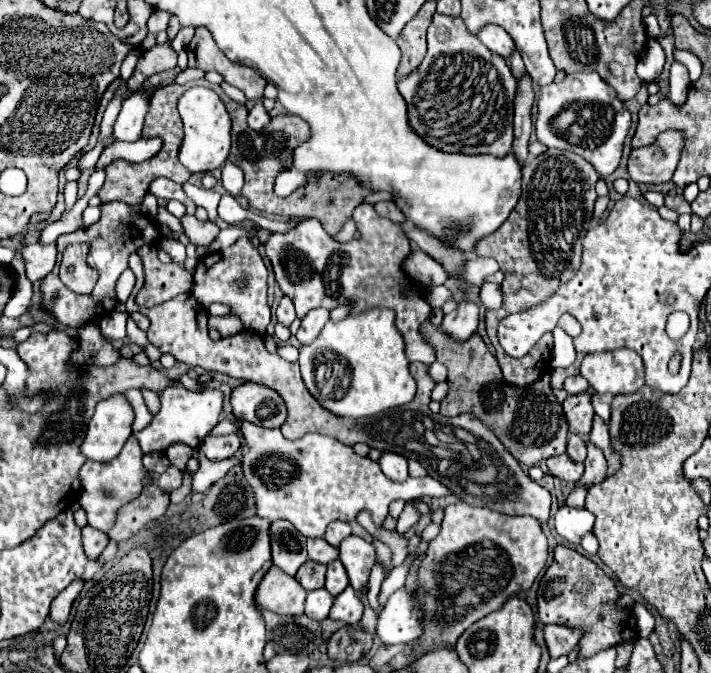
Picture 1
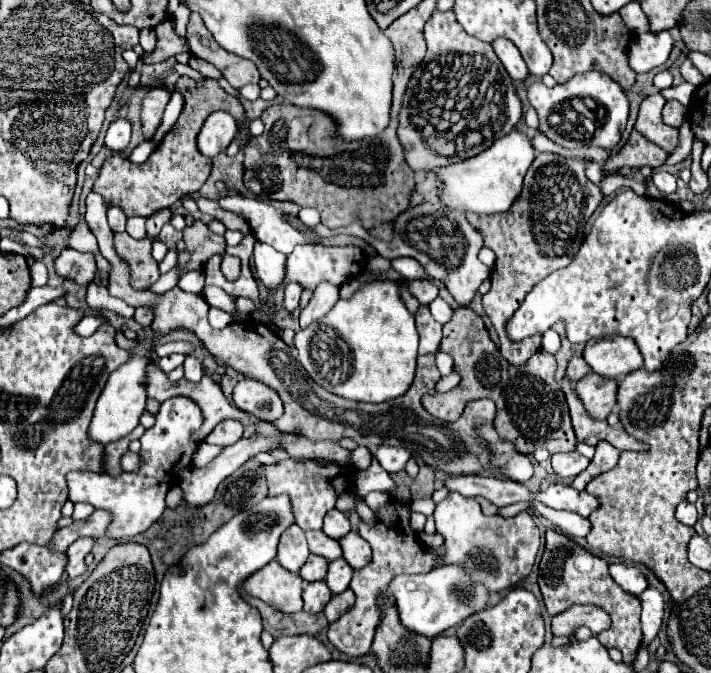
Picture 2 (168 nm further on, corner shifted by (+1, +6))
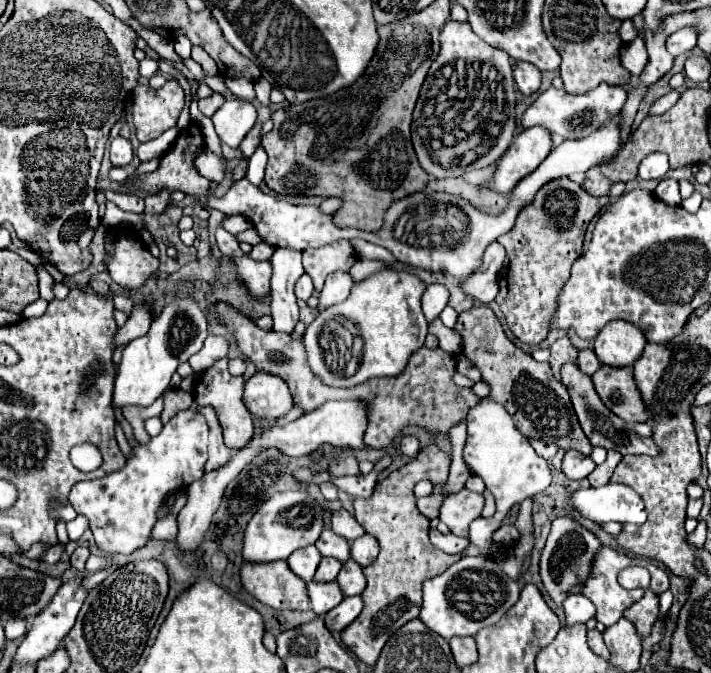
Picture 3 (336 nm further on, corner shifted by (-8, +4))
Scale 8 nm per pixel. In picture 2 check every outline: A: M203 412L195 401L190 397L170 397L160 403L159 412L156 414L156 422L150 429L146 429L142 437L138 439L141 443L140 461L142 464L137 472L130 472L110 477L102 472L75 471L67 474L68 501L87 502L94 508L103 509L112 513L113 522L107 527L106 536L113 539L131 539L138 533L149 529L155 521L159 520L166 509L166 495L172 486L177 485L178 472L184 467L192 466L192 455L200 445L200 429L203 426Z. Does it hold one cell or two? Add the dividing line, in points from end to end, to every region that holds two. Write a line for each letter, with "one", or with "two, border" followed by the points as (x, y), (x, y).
A: one

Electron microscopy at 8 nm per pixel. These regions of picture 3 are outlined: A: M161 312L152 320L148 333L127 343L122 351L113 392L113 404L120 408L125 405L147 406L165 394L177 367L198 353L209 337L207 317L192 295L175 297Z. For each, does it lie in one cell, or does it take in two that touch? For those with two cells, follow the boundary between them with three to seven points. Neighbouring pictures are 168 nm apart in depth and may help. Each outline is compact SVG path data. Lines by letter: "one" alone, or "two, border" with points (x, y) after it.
A: one

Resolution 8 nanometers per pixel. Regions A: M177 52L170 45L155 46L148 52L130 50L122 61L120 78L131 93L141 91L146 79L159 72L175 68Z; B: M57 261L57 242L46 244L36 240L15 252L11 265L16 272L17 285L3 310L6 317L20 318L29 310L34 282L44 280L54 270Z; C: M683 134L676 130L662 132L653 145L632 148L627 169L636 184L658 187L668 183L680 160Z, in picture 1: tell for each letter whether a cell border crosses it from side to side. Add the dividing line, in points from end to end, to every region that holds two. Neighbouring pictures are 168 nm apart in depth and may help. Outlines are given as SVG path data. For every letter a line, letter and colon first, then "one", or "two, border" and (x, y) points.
A: two, border (140, 51), (137, 63), (126, 81)
B: two, border (21, 250), (25, 276), (33, 283)
C: one

